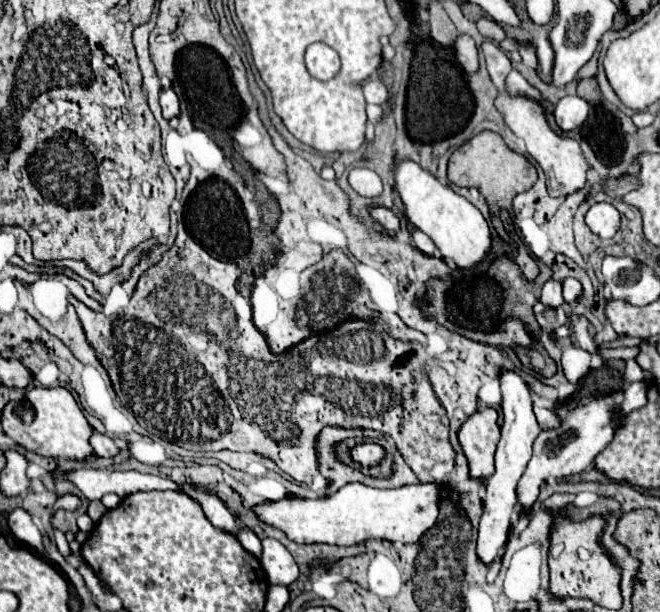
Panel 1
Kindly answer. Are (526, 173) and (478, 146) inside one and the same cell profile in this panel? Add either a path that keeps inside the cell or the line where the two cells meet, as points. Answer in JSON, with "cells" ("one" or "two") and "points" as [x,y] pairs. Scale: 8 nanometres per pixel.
{"cells":"one","points":[[502,165]]}

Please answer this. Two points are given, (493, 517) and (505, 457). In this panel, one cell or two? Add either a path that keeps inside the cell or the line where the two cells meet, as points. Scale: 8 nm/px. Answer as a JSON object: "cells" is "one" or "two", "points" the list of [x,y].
{"cells":"one","points":[[505,487]]}

